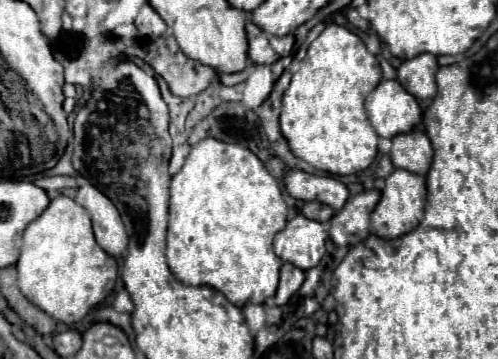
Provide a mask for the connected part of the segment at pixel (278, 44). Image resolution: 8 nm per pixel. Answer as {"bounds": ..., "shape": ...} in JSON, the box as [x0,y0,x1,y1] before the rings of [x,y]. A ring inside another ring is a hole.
{"bounds":[270,35,294,57],"shape":[[[284,35],[284,37],[270,37],[270,45],[272,49],[280,55],[280,57],[288,57],[292,53],[292,47],[294,47],[294,35]]]}

